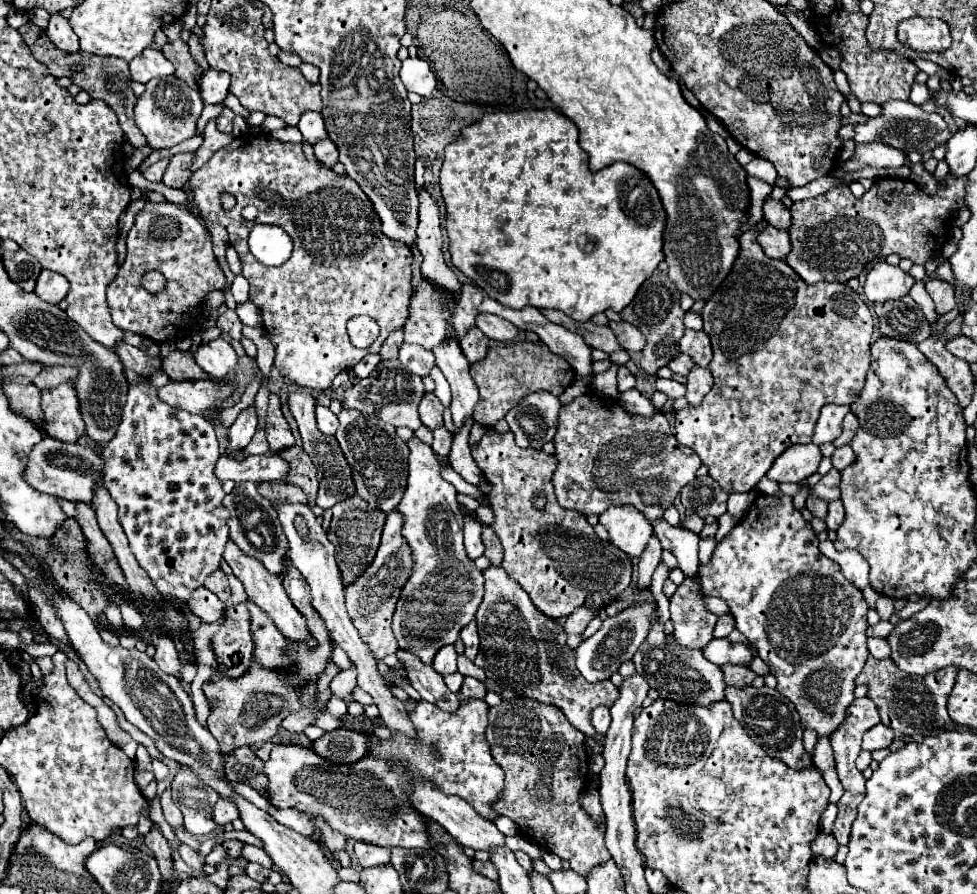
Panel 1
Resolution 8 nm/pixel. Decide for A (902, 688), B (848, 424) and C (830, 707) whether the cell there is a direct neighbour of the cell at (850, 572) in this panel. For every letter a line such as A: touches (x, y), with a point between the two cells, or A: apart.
A: apart
B: apart
C: touches (839, 567)

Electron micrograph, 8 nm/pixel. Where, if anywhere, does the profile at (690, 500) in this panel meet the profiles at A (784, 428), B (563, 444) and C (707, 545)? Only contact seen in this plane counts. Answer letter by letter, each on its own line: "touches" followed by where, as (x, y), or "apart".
A: touches (718, 483)
B: touches (684, 486)
C: apart

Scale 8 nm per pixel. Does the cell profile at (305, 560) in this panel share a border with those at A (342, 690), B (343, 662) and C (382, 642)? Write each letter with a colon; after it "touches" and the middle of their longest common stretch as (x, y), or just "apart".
A: touches (358, 676)
B: touches (344, 651)
C: touches (356, 628)

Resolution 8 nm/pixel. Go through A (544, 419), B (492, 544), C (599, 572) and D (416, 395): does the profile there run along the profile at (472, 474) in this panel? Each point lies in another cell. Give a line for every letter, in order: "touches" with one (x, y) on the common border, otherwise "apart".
A: apart
B: apart
C: touches (476, 463)
D: apart

